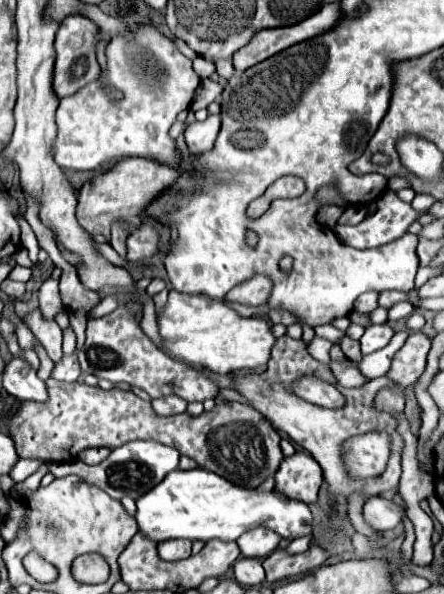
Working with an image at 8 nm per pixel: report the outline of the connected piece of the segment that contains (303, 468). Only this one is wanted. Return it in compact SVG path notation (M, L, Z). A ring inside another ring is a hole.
M295 452L289 458L283 458L281 468L275 472L275 486L273 490L301 500L305 504L317 502L317 492L323 482L323 470L307 452Z

